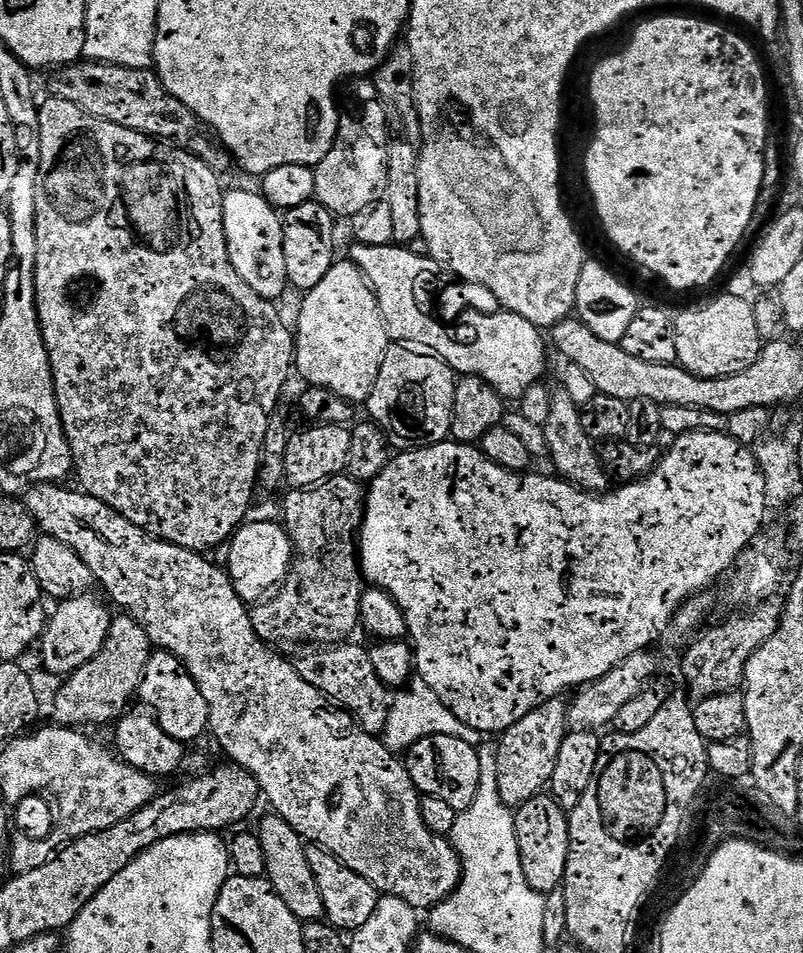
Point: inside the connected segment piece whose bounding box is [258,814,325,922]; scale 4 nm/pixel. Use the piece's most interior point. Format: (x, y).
(287, 869)

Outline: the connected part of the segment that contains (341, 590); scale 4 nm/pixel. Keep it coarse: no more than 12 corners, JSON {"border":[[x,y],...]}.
{"border":[[365,485],[285,491],[292,567],[251,609],[269,646],[361,627]]}

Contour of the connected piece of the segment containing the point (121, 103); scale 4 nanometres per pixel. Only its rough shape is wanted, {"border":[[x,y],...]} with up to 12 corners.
{"border":[[85,59],[55,99],[224,174],[233,158],[155,71]]}

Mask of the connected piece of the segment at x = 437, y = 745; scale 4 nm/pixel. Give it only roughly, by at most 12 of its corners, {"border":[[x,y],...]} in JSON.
{"border":[[434,734],[406,753],[421,794],[465,812],[482,791],[480,754]]}

